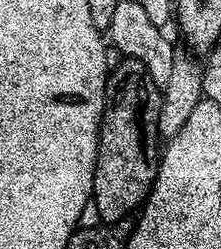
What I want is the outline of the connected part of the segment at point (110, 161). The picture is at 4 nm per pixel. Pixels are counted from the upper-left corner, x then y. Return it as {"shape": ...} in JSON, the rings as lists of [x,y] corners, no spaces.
{"shape":[[[122,58],[119,65],[109,71],[106,107],[102,113],[102,126],[98,129],[98,159],[92,195],[103,223],[117,224],[130,216],[126,214],[133,215],[145,203],[154,186],[160,161],[158,117],[161,103],[161,89],[148,76],[144,64],[135,58]]]}

